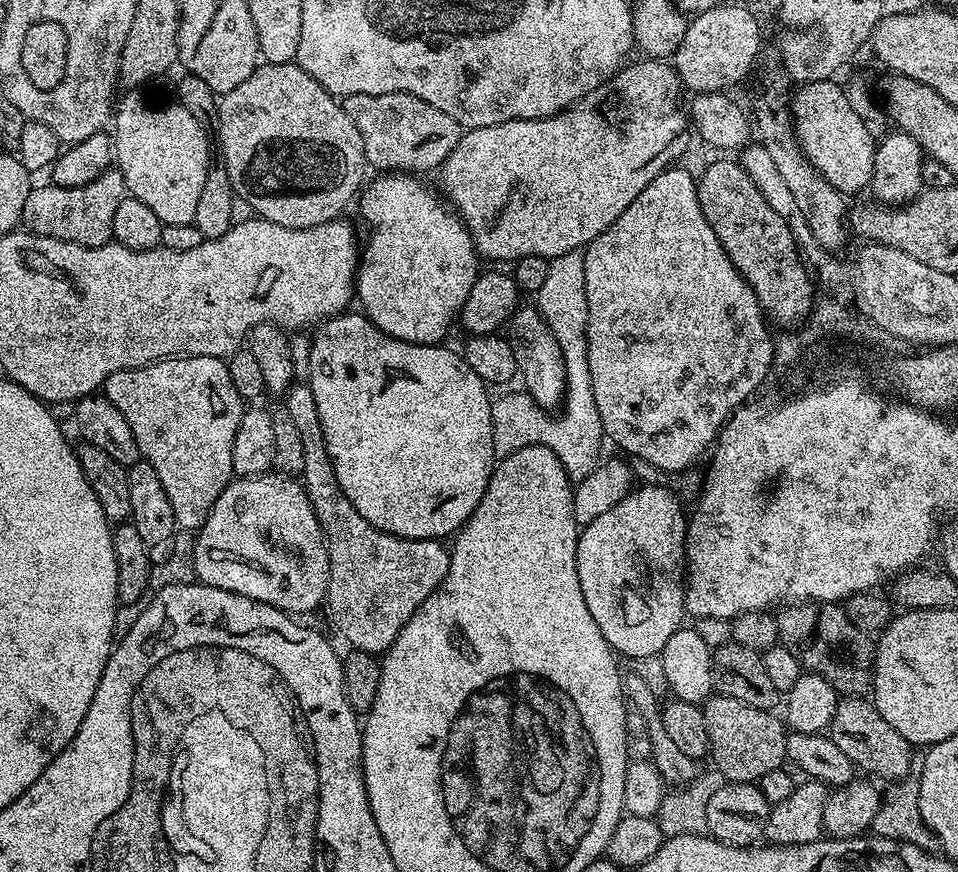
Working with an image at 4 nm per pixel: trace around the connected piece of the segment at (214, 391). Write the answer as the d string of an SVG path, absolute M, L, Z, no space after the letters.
M177 356L166 360L157 360L155 364L147 364L144 368L127 368L110 374L110 378L106 378L104 383L102 395L110 402L114 402L114 406L118 406L122 418L126 418L126 422L130 422L130 434L134 434L134 442L138 446L142 459L150 462L150 466L154 466L154 470L158 474L158 482L162 482L162 487L166 489L166 498L170 498L170 506L174 509L177 529L199 530L206 522L214 502L218 502L222 490L226 490L226 486L231 484L234 479L231 454L238 424L242 422L242 416L246 409L246 402L240 397L238 390L234 390L234 382L230 382L227 363L218 356Z

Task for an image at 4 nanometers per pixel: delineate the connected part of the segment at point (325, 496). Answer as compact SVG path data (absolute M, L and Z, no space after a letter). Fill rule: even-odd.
M304 382L293 383L283 397L282 406L290 414L302 441L303 461L299 475L304 492L310 498L310 506L320 523L330 558L326 609L332 615L337 630L352 643L351 647L355 651L383 654L398 638L402 626L410 622L414 610L418 610L418 606L422 606L422 602L426 602L426 598L430 598L430 594L434 594L436 587L446 578L452 561L449 549L438 540L398 538L370 526L370 522L366 522L366 518L362 518L362 514L350 506L350 498L346 498L346 494L342 494L342 486L338 486L338 474L334 474L334 462L330 462L326 438L322 438L322 422L318 422L318 406L314 403L312 389Z

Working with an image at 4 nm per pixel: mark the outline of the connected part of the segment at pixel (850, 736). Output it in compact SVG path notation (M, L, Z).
M844 698L841 701L833 707L832 722L826 729L834 746L838 746L838 750L842 750L842 754L846 754L859 771L860 768L864 771L861 773L872 778L881 776L884 780L903 781L912 768L913 745L902 738L902 734L898 734L898 730L894 730L894 726L890 726L890 722L886 722L886 718L882 718L867 699Z

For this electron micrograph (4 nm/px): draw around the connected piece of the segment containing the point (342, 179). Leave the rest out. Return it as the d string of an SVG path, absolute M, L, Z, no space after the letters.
M295 62L291 64L261 63L254 70L254 74L250 74L250 78L246 78L246 82L241 82L240 85L234 86L234 90L223 93L216 105L215 128L217 134L220 135L220 152L224 155L222 167L230 178L232 189L236 191L236 195L246 198L246 202L250 202L253 213L261 220L269 220L278 226L286 226L287 228L322 226L322 222L337 219L343 213L340 211L351 200L353 203L357 199L358 193L365 183L366 161L362 146L362 134L358 134L358 126L354 126L354 122L350 122L350 114L346 114L343 103L337 97L330 95L318 82L314 82L314 78L310 78L310 74L306 74L306 70L302 70L300 65Z

